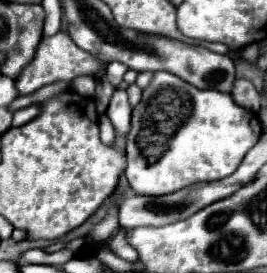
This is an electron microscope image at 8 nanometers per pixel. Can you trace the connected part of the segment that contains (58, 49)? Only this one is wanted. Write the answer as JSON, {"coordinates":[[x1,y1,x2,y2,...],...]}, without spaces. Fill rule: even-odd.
{"coordinates":[[58,32,56,38,46,38,42,40,42,44,38,46,38,52,36,52,36,60,34,64,30,64,30,68,26,68,26,72,22,72,22,78,16,80,16,88,20,94,32,94,36,92,38,88,46,86,46,84,52,84,52,82,58,82,58,80,64,80,64,82,72,82,74,78,78,76,94,76,98,70,102,68,100,62,94,60,94,56,90,56,88,52,80,50,72,38,68,34,62,34]]}

